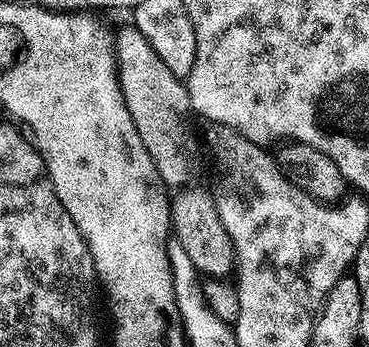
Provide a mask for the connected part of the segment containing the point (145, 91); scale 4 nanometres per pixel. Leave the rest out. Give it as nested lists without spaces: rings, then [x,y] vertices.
[[[133,25],[118,32],[116,57],[119,82],[126,106],[129,108],[134,126],[137,127],[141,143],[157,167],[163,184],[169,189],[190,186],[201,167],[201,139],[200,136],[198,139],[193,125],[195,115],[186,84],[173,75],[165,63],[161,63],[157,53],[149,47],[148,40]]]

